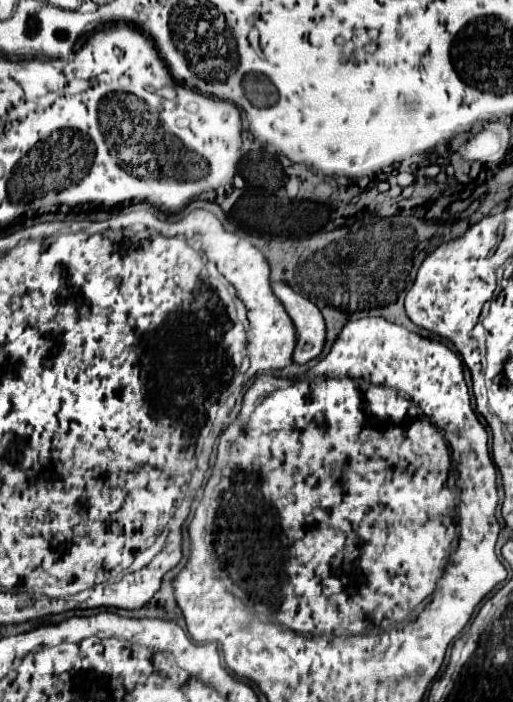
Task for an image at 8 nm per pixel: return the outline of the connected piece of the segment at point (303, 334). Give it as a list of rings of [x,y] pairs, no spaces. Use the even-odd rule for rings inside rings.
[[[273,281],[271,287],[273,287],[273,295],[281,301],[297,331],[293,361],[303,365],[315,359],[321,353],[325,341],[325,321],[321,317],[321,311],[309,299],[293,293],[293,289],[289,289],[289,285],[285,283]]]

